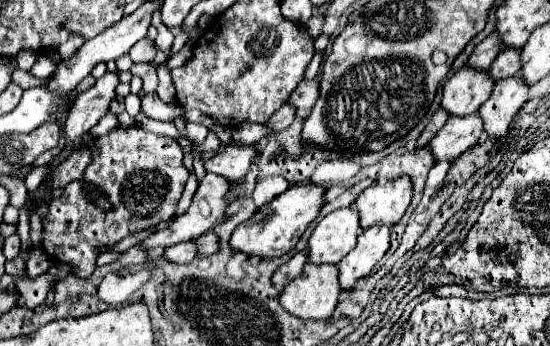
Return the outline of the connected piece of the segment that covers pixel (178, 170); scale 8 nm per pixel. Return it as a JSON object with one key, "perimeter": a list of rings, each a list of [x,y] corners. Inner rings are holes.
{"perimeter":[[[138,125],[128,129],[116,127],[100,139],[88,141],[86,147],[90,149],[92,161],[84,169],[84,181],[100,187],[112,203],[112,209],[98,209],[84,197],[80,181],[72,181],[64,187],[60,197],[50,201],[42,237],[44,251],[52,259],[70,265],[72,273],[82,279],[88,279],[94,273],[96,259],[110,251],[112,245],[120,243],[134,231],[168,221],[176,211],[190,175],[182,163],[182,149],[174,139],[158,137],[140,129]]]}

